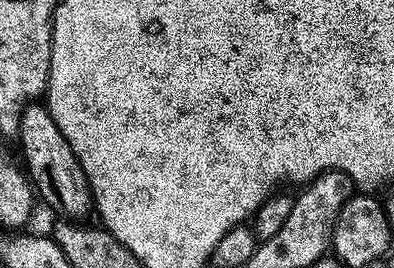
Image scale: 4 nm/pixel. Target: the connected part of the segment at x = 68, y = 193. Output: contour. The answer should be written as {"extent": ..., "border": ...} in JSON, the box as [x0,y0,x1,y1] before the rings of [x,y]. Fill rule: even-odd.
{"extent":[19,101,91,217],"border":[[[34,101],[30,103],[21,114],[19,128],[19,140],[21,139],[21,151],[25,154],[24,170],[35,188],[36,194],[41,195],[51,206],[61,207],[66,216],[85,217],[91,211],[91,196],[89,194],[89,182],[59,125],[51,117],[48,106]]]}

